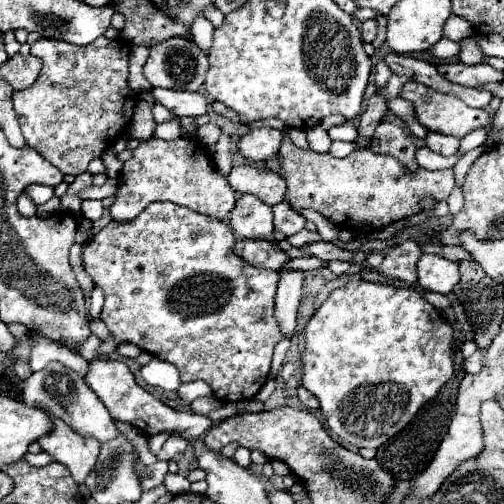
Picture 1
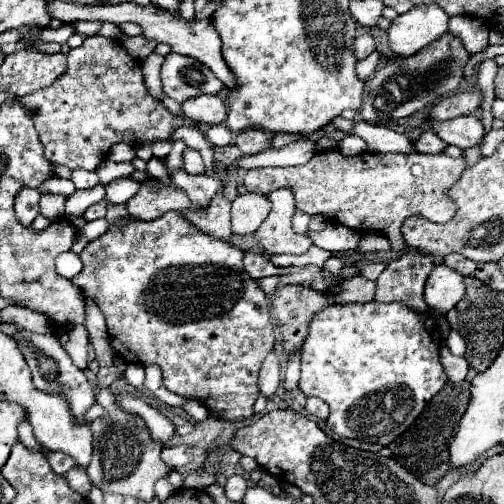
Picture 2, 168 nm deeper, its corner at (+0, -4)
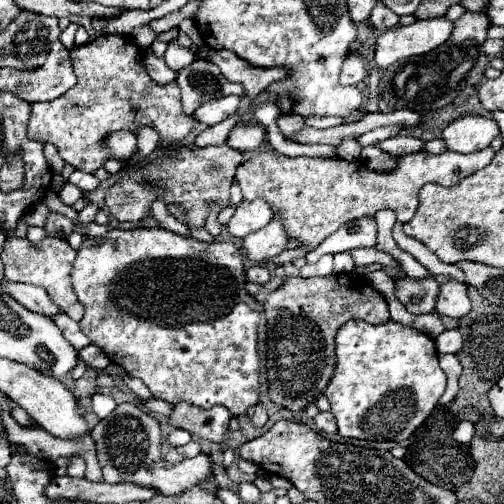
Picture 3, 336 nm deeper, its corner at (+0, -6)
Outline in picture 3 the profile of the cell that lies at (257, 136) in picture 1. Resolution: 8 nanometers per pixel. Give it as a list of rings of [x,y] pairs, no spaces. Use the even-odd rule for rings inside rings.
[[[246,122],[236,124],[230,130],[228,140],[226,140],[230,148],[240,150],[240,152],[256,150],[262,146],[262,142],[264,142],[264,128],[260,124],[246,124]]]

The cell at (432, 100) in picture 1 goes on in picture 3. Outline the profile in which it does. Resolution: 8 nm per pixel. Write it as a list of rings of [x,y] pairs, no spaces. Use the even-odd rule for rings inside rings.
[[[462,116],[450,122],[442,130],[442,138],[454,152],[476,152],[490,146],[492,138],[498,136],[498,124],[482,116]]]

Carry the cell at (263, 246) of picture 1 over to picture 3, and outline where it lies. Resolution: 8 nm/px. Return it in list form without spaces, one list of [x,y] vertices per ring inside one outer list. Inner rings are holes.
[[[252,266],[246,270],[246,278],[248,282],[254,282],[254,284],[266,284],[270,280],[270,272],[264,266]]]

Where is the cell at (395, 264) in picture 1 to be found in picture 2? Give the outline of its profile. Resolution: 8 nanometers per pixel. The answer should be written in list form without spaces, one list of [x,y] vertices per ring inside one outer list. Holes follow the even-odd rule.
[[[408,250],[402,258],[388,262],[376,280],[376,302],[400,302],[416,312],[428,312],[424,302],[424,282],[432,272],[432,258],[428,254]]]

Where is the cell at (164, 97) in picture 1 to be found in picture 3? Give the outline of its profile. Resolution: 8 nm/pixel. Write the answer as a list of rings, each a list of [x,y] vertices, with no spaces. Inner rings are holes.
[[[236,96],[216,98],[216,100],[210,100],[210,102],[202,104],[200,108],[196,108],[194,118],[198,122],[204,122],[206,126],[214,126],[214,124],[220,124],[222,120],[226,120],[228,116],[232,116],[236,112],[236,106],[238,106]]]

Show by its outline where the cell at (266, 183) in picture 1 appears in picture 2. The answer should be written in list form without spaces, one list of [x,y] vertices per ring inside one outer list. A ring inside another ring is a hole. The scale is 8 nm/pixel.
[[[280,188],[268,198],[272,202],[272,212],[254,234],[258,246],[266,254],[304,254],[312,246],[312,240],[292,230],[292,216],[296,210],[294,194],[288,188]]]

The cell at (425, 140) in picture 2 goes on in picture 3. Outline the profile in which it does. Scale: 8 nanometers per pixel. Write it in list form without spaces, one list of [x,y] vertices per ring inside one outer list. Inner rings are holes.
[[[394,136],[394,138],[380,142],[378,148],[392,156],[404,156],[404,154],[412,154],[412,152],[422,152],[424,140],[412,138],[412,136]]]

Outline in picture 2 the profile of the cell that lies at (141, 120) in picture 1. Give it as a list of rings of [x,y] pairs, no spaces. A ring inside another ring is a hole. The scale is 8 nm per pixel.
[[[152,157],[147,162],[146,171],[148,172],[148,174],[153,176],[154,178],[159,179],[166,185],[169,185],[171,183],[171,180],[168,176],[166,168],[164,167],[162,159]]]

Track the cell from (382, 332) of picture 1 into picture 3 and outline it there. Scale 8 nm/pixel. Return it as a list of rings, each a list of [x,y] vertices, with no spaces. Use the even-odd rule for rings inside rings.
[[[348,320],[334,336],[336,346],[336,368],[324,388],[324,396],[330,402],[330,410],[338,422],[338,434],[346,438],[362,440],[390,440],[404,442],[432,412],[446,388],[446,374],[438,366],[438,352],[434,338],[404,326],[394,320],[384,324],[368,324],[364,320]]]

